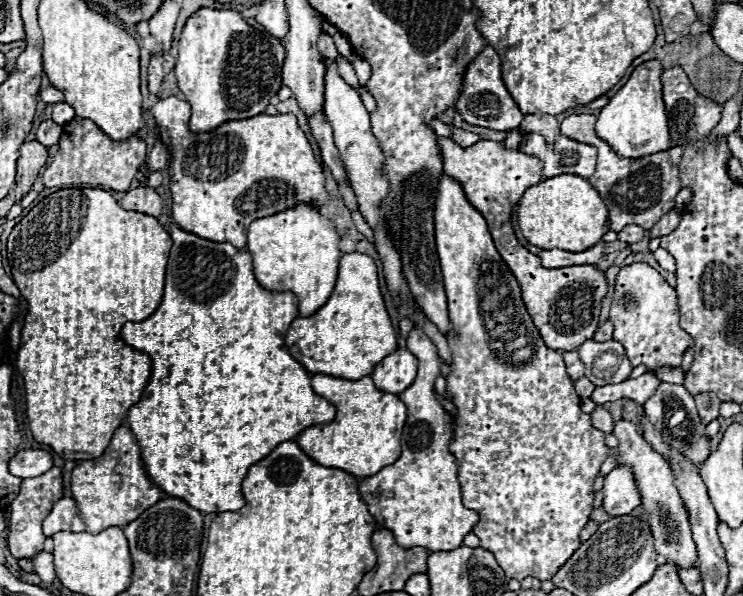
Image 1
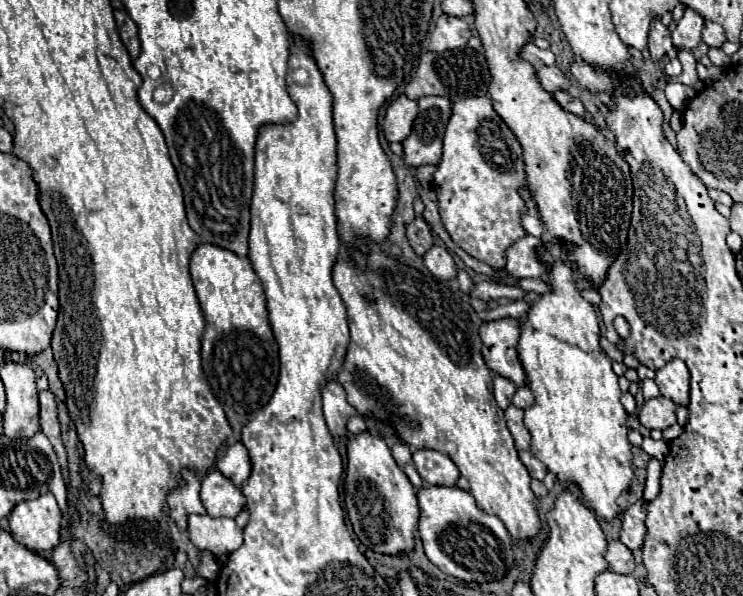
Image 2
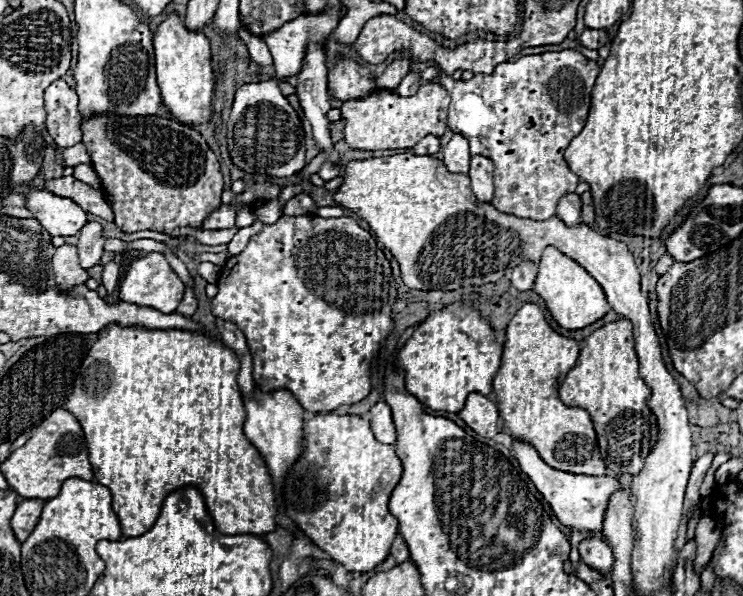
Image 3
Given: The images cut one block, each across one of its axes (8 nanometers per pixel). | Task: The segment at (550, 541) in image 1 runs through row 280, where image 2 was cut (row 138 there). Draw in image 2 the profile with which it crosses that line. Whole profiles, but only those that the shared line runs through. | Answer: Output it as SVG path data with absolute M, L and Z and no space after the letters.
M470 96L456 100L452 104L452 116L444 134L444 154L434 172L434 190L438 196L438 212L450 238L470 256L486 262L492 268L506 266L506 250L520 240L526 232L520 224L520 214L524 212L524 198L520 190L526 188L526 172L522 162L522 148L514 132L504 124L504 120L494 112L492 100L488 96Z

